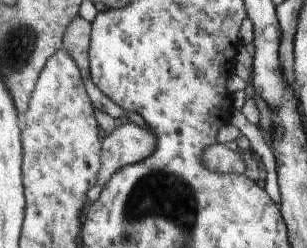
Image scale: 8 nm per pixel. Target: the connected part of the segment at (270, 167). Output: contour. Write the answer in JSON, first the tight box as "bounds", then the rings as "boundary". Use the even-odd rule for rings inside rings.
{"bounds":[231,109,280,203],"boundary":[[[232,109],[231,124],[242,133],[245,144],[249,146],[254,155],[259,159],[261,168],[267,171],[265,190],[280,203],[280,192],[277,178],[275,156],[270,146],[268,135],[259,128],[259,125],[251,124],[241,111]]]}

